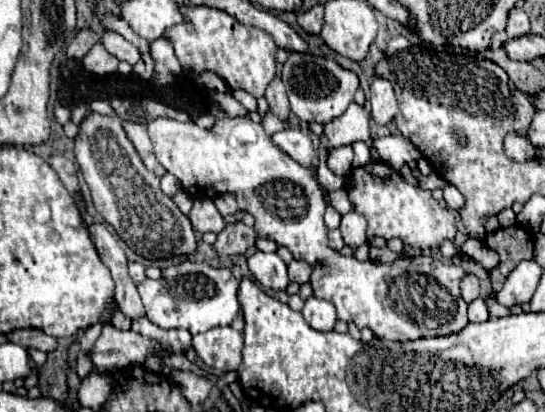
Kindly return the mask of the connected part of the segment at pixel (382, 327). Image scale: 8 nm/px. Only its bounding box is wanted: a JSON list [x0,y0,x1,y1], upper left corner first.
[148,103,468,341]

